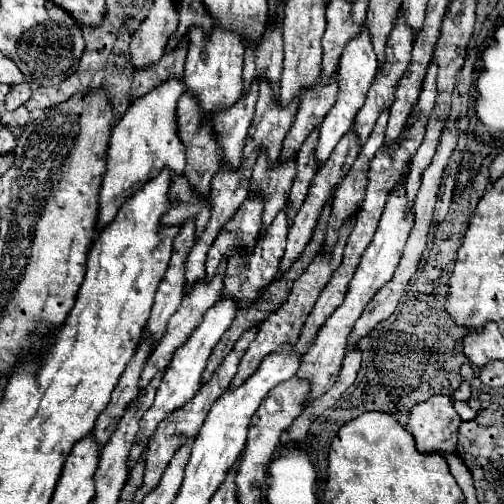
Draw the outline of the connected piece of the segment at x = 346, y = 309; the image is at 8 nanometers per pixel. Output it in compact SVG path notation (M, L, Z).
M404 175L404 179L396 185L396 189L392 189L392 193L388 193L388 201L386 201L384 213L380 217L378 229L374 233L374 239L368 245L368 249L364 251L364 257L360 259L360 265L358 265L358 269L348 285L348 293L346 293L344 303L326 319L324 327L320 327L316 341L312 343L312 347L308 347L304 361L300 363L298 377L308 377L308 381L312 381L312 397L308 397L308 401L324 395L336 383L336 377L340 375L340 369L342 369L342 359L344 359L346 349L348 349L346 341L348 341L348 335L350 335L356 319L362 315L364 307L376 295L376 291L382 285L386 285L388 279L392 279L394 269L402 257L404 243L406 243L408 233L414 225L414 213L412 213L412 209L408 209L410 201L406 195L406 179L408 177Z

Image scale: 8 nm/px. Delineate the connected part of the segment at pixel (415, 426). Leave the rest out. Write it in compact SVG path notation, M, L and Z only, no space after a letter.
M434 395L414 405L408 415L408 431L414 435L416 449L422 453L454 453L460 423L462 419L448 395Z

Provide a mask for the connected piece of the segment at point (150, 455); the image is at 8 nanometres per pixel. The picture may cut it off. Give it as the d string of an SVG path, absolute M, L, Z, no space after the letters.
M256 325L256 327L250 327L248 331L244 331L244 333L242 333L242 337L240 337L240 339L236 341L236 345L232 347L232 351L224 357L224 361L220 363L220 367L216 369L216 373L210 377L210 381L202 383L202 387L198 389L198 393L196 393L188 403L184 403L180 409L172 411L164 421L160 421L160 423L158 423L158 427L156 427L156 431L154 431L154 435L152 435L150 443L148 443L148 451L146 451L144 485L140 487L140 493L142 493L142 495L150 493L150 491L160 483L160 477L162 477L162 473L164 473L164 469L166 469L168 461L172 459L172 453L174 453L174 451L176 451L184 441L188 441L190 437L196 437L196 433L200 431L200 425L204 423L204 419L206 419L206 415L208 415L208 411L210 411L212 403L216 401L216 397L220 397L220 393L224 393L224 391L230 387L232 377L234 377L234 375L236 375L236 371L238 371L238 363L240 363L240 359L242 359L244 351L248 349L250 341L256 337L256 333L258 333L258 325Z

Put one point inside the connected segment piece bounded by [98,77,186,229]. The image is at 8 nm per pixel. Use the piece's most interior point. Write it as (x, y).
(145, 140)

